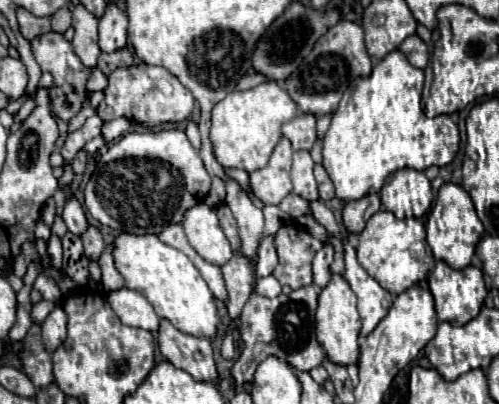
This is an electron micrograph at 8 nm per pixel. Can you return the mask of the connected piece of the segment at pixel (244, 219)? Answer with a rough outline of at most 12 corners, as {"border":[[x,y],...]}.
{"border":[[234,178],[226,204],[238,220],[240,254],[256,262],[262,210]]}

